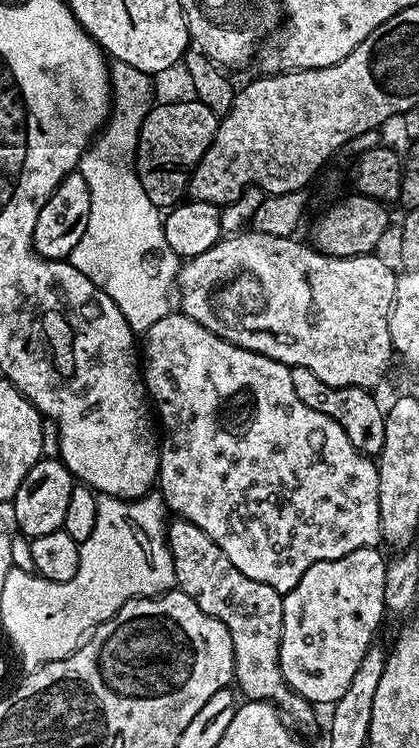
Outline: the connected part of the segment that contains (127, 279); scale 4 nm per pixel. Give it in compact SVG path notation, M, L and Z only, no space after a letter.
M113 63L110 79L112 102L107 121L78 165L82 178L90 186L90 222L86 222L86 230L78 238L70 262L122 310L133 333L146 334L173 307L176 275L180 273L182 260L170 250L161 209L146 198L146 190L142 190L136 173L138 134L142 122L146 122L146 114L154 106L153 77L134 70L134 66Z

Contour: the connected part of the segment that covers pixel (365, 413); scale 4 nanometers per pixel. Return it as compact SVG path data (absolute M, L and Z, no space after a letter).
M293 368L290 382L294 382L294 394L310 410L318 410L318 414L326 414L326 418L334 418L342 430L346 430L346 438L354 442L354 446L363 456L379 457L382 442L386 442L386 422L384 421L385 409L380 408L378 401L372 397L373 393L366 388L339 388L326 386L322 378L317 378L305 368Z

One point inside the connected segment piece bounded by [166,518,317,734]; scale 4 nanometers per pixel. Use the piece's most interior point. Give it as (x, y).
(251, 611)

